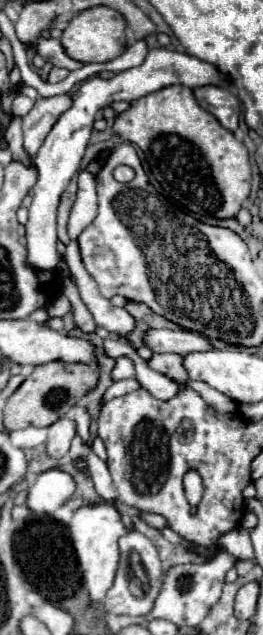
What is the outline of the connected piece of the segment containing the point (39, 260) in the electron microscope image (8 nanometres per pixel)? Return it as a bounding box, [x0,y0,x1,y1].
[26,47,226,283]

